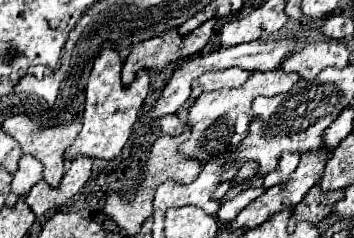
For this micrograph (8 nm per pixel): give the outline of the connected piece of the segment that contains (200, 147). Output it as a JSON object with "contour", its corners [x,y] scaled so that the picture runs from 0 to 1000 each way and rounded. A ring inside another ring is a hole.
{"contour":[[[794,286],[766,303],[715,303],[703,336],[675,370],[636,370],[568,395],[545,454],[534,462],[534,521],[540,521],[540,571],[528,597],[511,605],[511,647],[528,647],[540,664],[568,672],[573,689],[630,639],[641,613],[669,613],[681,580],[692,580],[692,555],[709,513],[709,429],[726,403],[782,403],[805,395],[828,370],[828,353],[845,336],[839,303],[799,303]]]}

